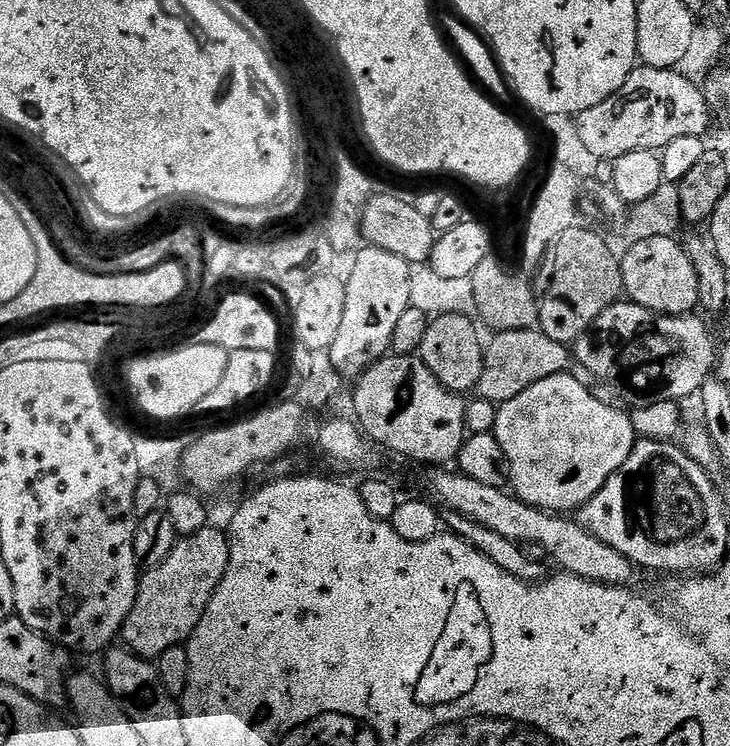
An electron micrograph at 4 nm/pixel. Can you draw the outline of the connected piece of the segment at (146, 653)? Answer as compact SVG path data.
M215 526L177 539L172 553L157 568L147 569L141 575L136 601L124 619L123 643L145 658L159 658L172 648L183 645L218 590L228 569L231 549L229 537L225 533L223 536Z

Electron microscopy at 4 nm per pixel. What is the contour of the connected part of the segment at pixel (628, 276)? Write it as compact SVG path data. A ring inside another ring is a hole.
M654 237L646 238L645 240L637 240L632 244L633 248L629 250L625 256L622 256L620 260L620 283L623 291L626 293L627 299L633 304L642 306L643 308L649 308L650 311L655 312L657 316L687 316L697 311L699 300L699 288L698 288L698 274L695 272L695 266L692 265L692 259L688 255L687 251L683 247L680 248L676 245L677 241L673 237Z

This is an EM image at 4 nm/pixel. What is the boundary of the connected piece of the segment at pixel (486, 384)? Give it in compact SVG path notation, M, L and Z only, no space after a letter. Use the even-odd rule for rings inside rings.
M508 328L495 333L492 342L485 347L482 378L476 387L477 395L499 406L506 401L517 397L523 390L528 389L534 382L545 380L548 377L567 373L573 365L574 358L571 349L562 343L556 342L544 332L535 329L513 329Z

